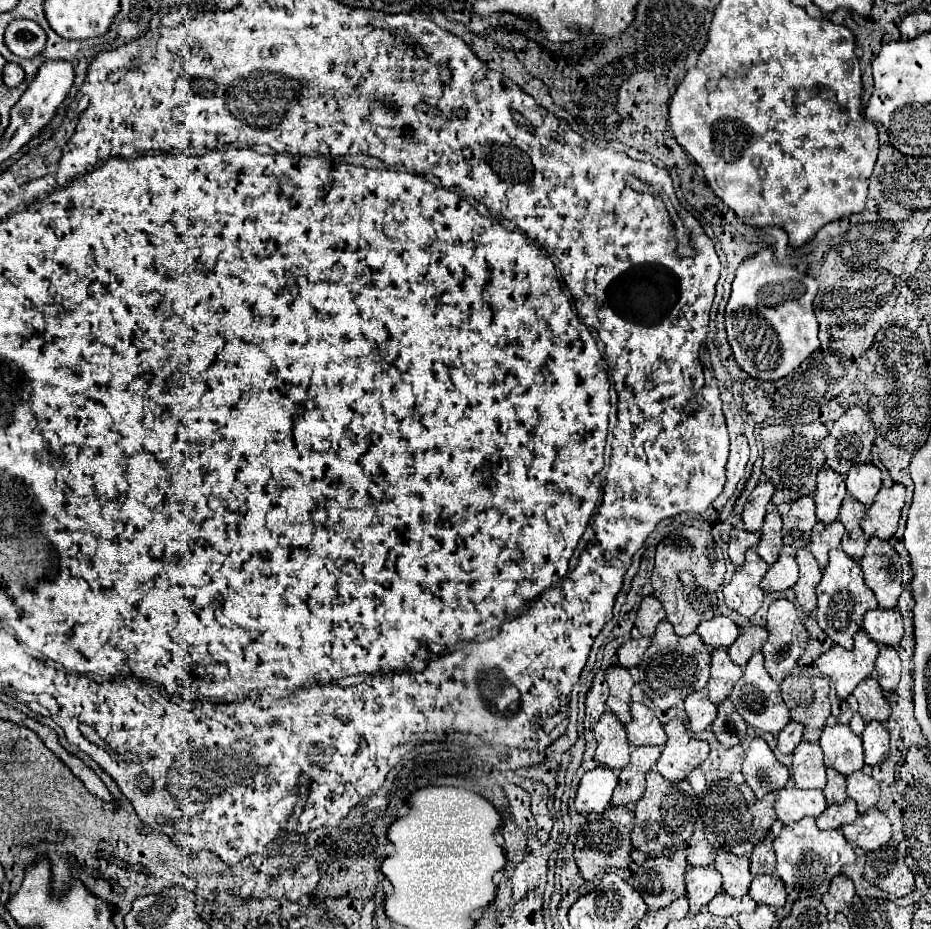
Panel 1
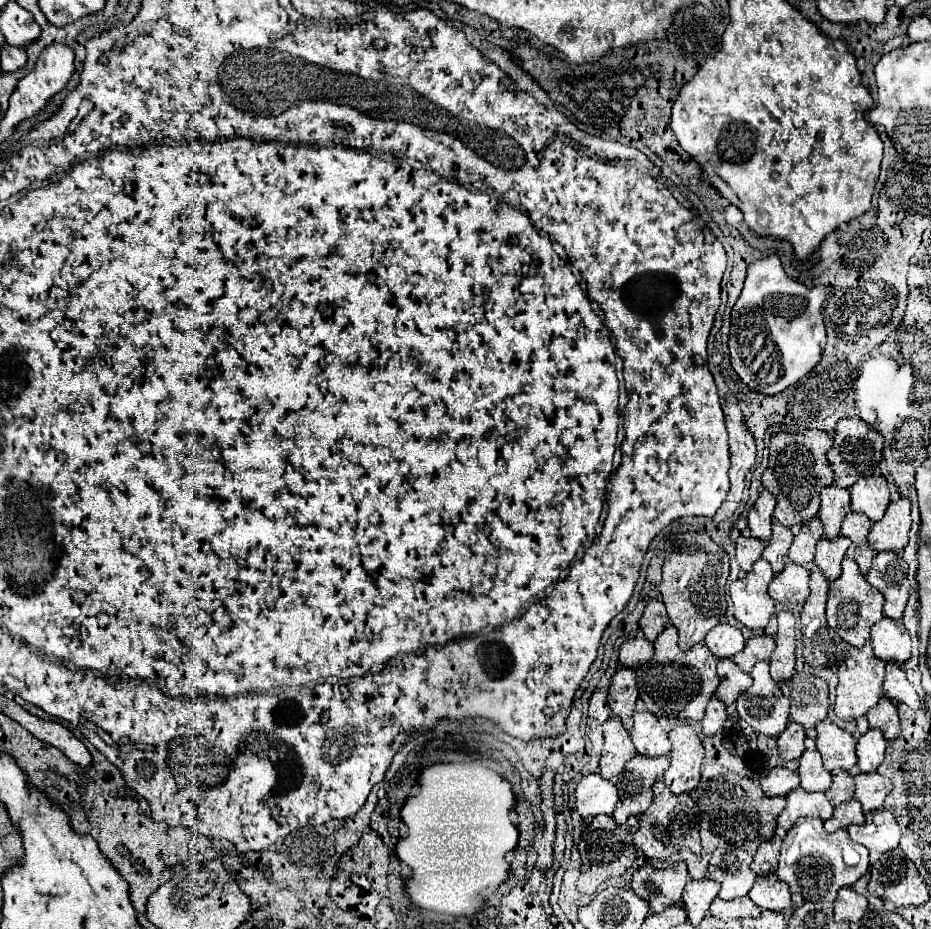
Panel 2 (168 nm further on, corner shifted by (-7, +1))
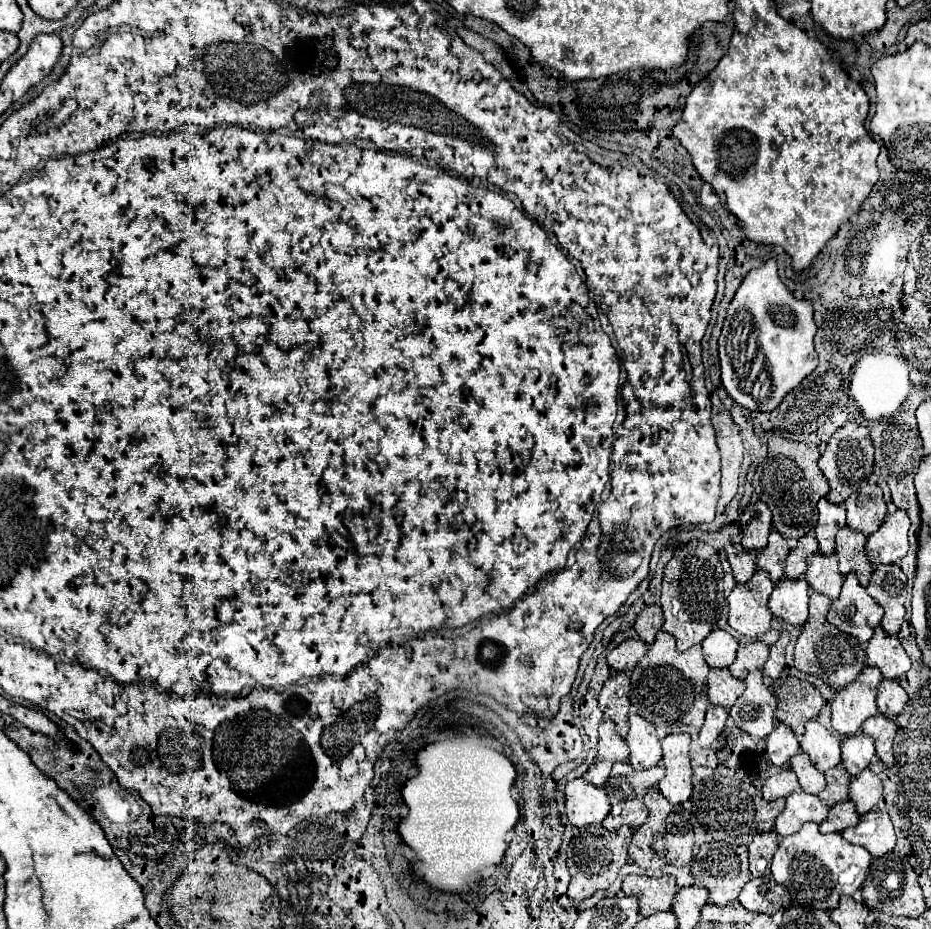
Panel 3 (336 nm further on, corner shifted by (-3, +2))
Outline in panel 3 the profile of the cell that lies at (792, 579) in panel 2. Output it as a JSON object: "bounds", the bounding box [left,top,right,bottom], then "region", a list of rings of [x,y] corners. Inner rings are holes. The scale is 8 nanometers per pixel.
{"bounds":[769,579,809,627],"region":[[[781,579],[769,599],[769,609],[775,617],[799,627],[803,627],[803,623],[809,617],[807,605],[809,605],[809,585],[803,579],[799,581]]]}

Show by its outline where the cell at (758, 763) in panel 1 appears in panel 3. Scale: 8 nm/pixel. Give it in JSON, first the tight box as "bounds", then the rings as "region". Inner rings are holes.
{"bounds":[763,769,799,801],"region":[[[781,769],[779,773],[771,775],[763,787],[763,797],[767,801],[775,801],[779,797],[787,797],[789,793],[797,791],[799,783],[797,783],[797,775],[791,769]]]}

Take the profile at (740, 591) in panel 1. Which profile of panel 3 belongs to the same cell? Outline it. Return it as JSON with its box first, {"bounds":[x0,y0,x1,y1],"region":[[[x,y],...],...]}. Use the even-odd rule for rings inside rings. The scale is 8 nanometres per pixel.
{"bounds":[729,571,773,637],"region":[[[757,571],[745,585],[729,593],[729,625],[743,637],[759,637],[771,629],[771,611],[767,609],[773,583],[765,571]]]}

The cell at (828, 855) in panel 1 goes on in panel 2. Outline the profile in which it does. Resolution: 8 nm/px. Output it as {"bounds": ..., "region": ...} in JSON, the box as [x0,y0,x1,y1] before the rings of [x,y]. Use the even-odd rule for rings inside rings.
{"bounds":[777,818,869,902],"region":[[[799,818],[783,840],[777,876],[779,880],[789,884],[793,894],[801,894],[805,900],[833,902],[837,898],[837,890],[843,886],[851,886],[857,878],[861,878],[867,872],[867,868],[869,850],[853,842],[845,830],[827,834],[823,828],[823,820]]]}

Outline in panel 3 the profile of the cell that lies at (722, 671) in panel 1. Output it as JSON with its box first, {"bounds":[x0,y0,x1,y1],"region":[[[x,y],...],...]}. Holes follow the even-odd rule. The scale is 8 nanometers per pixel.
{"bounds":[707,669,745,709],"region":[[[711,669],[707,675],[707,697],[713,705],[729,709],[745,691],[745,683],[731,675],[729,669]]]}

